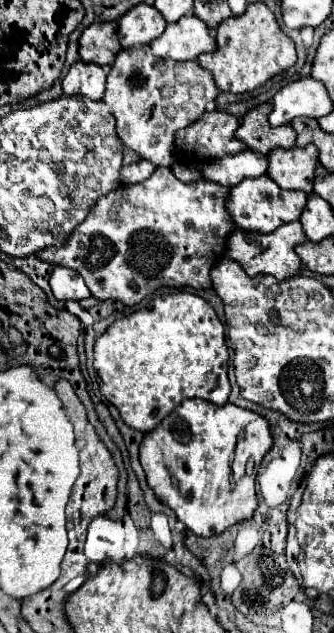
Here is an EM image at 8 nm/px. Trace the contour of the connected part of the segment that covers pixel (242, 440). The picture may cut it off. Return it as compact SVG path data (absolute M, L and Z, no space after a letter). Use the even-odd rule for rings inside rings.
M189 398L143 436L139 458L155 496L169 506L195 536L207 538L253 516L257 510L257 464L261 464L271 446L273 436L269 422L257 412L235 404L217 406L201 398ZM175 424L189 430L191 438L187 444L173 438Z

